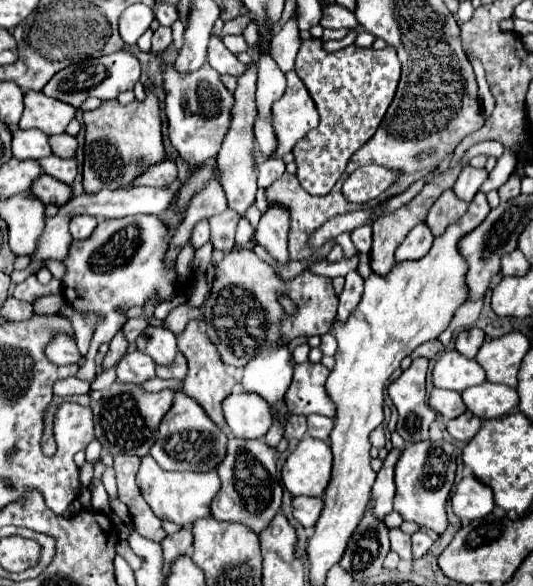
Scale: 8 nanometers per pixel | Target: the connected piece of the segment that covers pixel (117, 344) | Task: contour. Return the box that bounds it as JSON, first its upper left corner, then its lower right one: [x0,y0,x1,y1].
[103,329,129,369]

